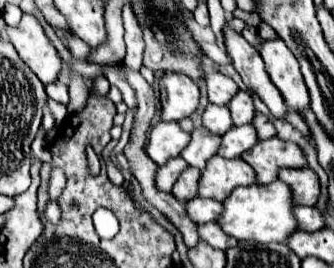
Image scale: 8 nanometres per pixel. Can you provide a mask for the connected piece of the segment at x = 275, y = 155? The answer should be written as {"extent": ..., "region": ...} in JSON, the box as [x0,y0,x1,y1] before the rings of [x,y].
{"extent":[241,138,307,184],"region":[[[279,138],[261,140],[241,156],[257,172],[257,184],[271,184],[277,180],[281,168],[305,168],[307,160],[295,142]]]}

